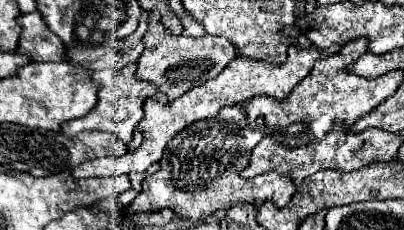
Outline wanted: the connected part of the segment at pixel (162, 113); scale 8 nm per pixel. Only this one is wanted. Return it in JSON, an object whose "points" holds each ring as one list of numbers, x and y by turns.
{"points":[[312,45,308,49,290,47,288,49,288,61,280,67,272,67,270,63,254,63,252,59,236,57,232,63,228,63,228,67,218,77,206,81,200,87,190,89,188,93,184,93,182,97,178,97,172,103,162,105,156,99,146,99,144,101,144,117,138,125,138,129,144,135,144,141,140,143,140,147,134,149,134,151,128,151,122,157,102,157,102,159,86,161,72,171,72,177,74,179,90,179,90,177,114,177,114,175,128,175,132,171,146,171,152,163,160,161,164,147,168,145,168,141,174,135,178,135,182,129,186,129,188,125,192,125,196,121,216,117,222,107,244,105,254,95,266,95,266,97,272,97,276,101,286,99,288,93,294,89,294,85,298,81,302,81,312,71,314,61,320,59,320,57,322,57,322,51,312,47]]}

